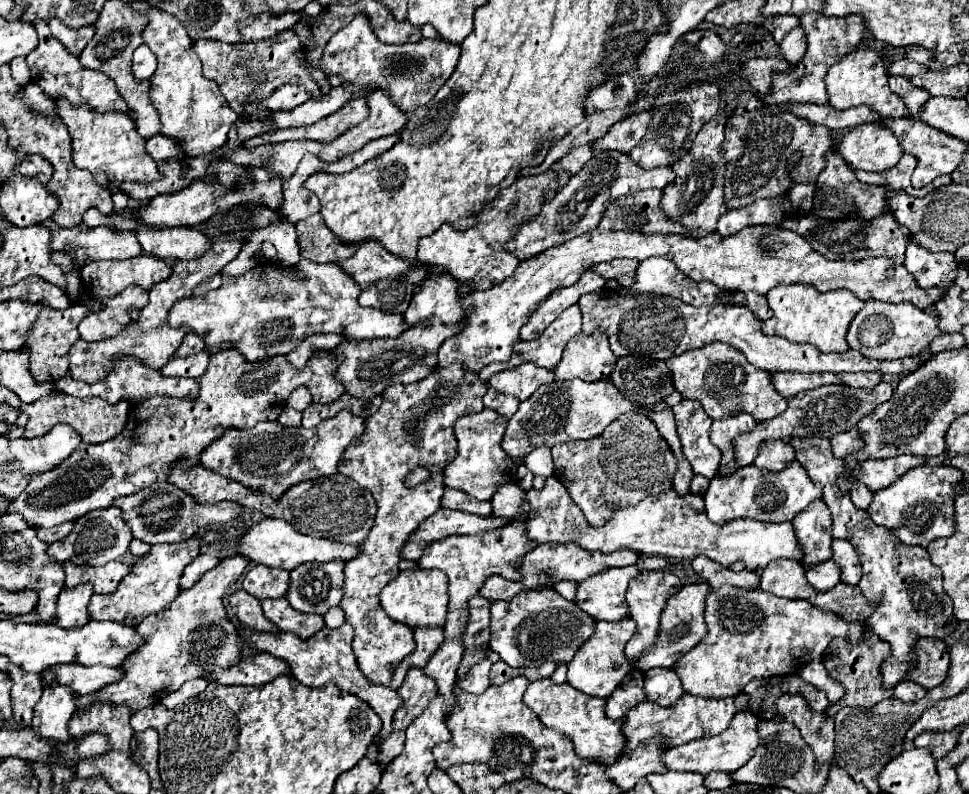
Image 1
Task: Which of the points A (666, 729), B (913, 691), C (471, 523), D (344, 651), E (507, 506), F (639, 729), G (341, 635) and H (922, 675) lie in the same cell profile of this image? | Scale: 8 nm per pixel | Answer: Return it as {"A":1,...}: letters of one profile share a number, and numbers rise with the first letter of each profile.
{"A":1,"B":2,"C":3,"D":4,"E":5,"F":1,"G":4,"H":6}

